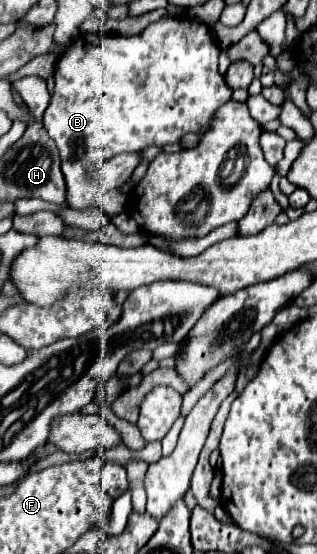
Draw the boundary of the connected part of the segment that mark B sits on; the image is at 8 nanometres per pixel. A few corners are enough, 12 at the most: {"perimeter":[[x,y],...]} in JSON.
{"perimeter":[[198,19],[82,33],[44,127],[68,205],[94,165],[206,133],[232,89]]}

